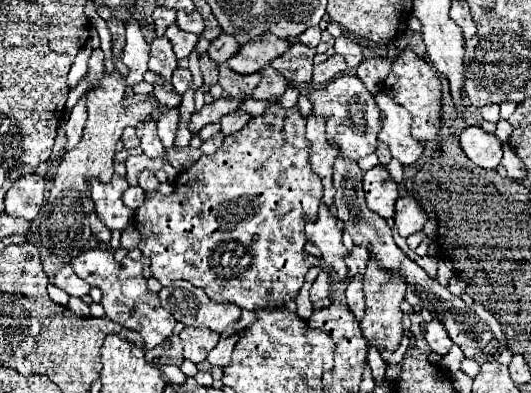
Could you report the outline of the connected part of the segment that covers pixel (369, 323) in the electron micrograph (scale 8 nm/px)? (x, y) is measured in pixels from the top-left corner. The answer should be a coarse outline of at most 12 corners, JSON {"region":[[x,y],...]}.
{"region":[[372,258],[364,274],[370,346],[394,352],[402,340],[406,282]]}

